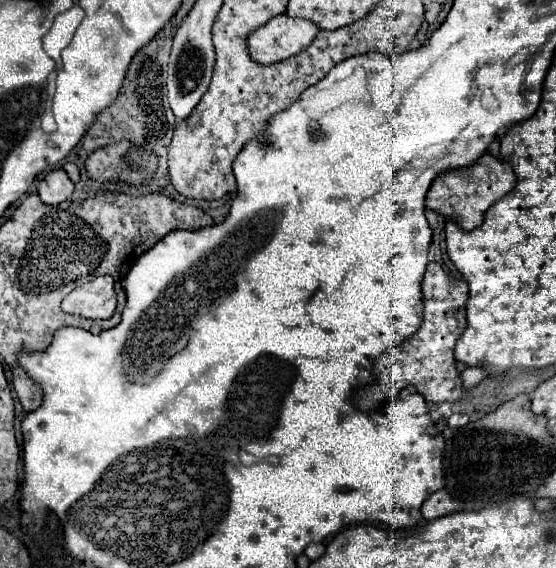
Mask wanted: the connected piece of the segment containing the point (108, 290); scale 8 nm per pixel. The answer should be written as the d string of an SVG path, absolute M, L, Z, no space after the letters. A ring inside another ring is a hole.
M97 276L93 282L75 288L61 304L63 312L91 320L111 318L115 306L117 306L117 294L115 294L115 280L111 276Z

